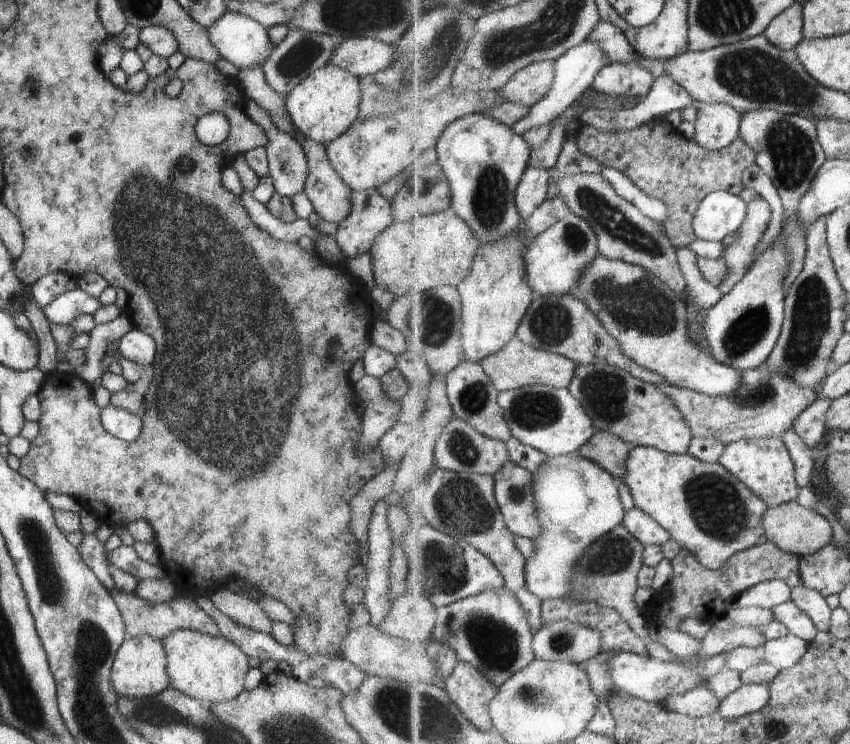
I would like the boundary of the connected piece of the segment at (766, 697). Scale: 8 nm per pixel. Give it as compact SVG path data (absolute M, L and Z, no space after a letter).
M744 684L720 702L719 712L725 719L738 719L759 712L770 701L770 685Z

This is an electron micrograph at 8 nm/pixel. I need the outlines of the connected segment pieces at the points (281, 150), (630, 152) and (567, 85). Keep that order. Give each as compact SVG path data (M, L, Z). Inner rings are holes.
M253 100L245 102L244 113L258 126L261 126L267 137L267 142L263 147L266 150L268 164L268 175L271 177L274 192L282 197L291 198L293 194L304 190L304 182L308 175L308 164L303 149L297 141L286 132L280 131L271 120L269 114L257 105Z
M655 118L635 130L620 133L604 133L598 128L582 124L578 135L578 147L584 155L600 162L608 170L617 170L626 174L647 196L661 200L667 206L668 215L662 225L677 249L687 247L696 240L693 221L701 201L715 191L739 194L745 188L742 179L743 171L756 162L756 152L741 137L727 148L710 151L698 145L694 140L688 139L671 123L661 118Z
M587 40L579 46L568 50L561 58L555 61L555 77L548 95L535 106L532 106L530 113L517 122L513 126L513 130L522 135L526 130L550 124L553 119L559 118L577 98L593 87L595 77L609 63L604 49L599 43L593 41Z

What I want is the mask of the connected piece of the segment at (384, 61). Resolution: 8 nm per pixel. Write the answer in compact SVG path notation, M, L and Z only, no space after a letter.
M355 37L341 39L330 54L329 63L360 79L383 70L395 57L396 52L390 43L371 37Z

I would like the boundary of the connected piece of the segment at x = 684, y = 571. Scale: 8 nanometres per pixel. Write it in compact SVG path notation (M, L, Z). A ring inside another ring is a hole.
M769 540L750 549L734 554L720 569L709 569L689 549L683 548L672 561L673 578L665 589L655 592L649 614L655 619L648 620L655 626L678 630L684 618L695 617L713 626L717 619L725 616L728 608L744 590L756 584L773 579L784 580L790 587L803 583L800 573L800 555L794 555Z

